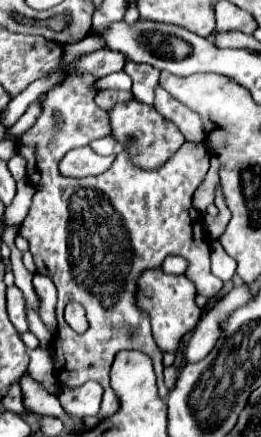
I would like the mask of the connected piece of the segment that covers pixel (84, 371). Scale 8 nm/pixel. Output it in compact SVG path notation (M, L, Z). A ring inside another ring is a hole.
M76 76L76 78L66 78L62 84L54 86L48 90L46 100L44 100L44 112L30 128L24 132L20 140L18 154L22 154L28 162L28 180L36 188L36 194L32 198L32 206L24 222L20 224L20 236L28 240L30 252L34 258L40 258L46 266L48 276L52 278L54 286L58 288L58 332L54 334L52 340L52 360L54 360L54 376L56 370L62 374L68 374L68 380L74 386L80 386L88 380L96 380L104 388L104 398L102 398L102 410L98 414L100 420L110 418L112 414L118 412L118 398L114 396L114 390L108 386L108 370L114 362L116 352L120 350L140 350L148 354L154 362L154 370L158 376L158 394L164 400L168 396L168 388L162 382L162 350L156 346L152 332L150 332L150 318L146 312L138 310L136 304L136 292L138 292L138 276L144 270L158 268L166 256L182 256L188 262L188 268L184 276L192 280L196 286L196 292L212 298L222 290L222 280L216 278L210 272L210 242L204 232L202 224L202 214L194 210L192 206L192 196L200 182L204 180L208 172L208 162L210 154L206 152L204 144L194 144L186 142L160 170L156 172L144 172L138 168L132 168L128 156L120 152L114 160L114 164L100 176L88 176L88 178L64 178L58 172L58 162L60 158L70 150L78 146L86 146L88 142L108 136L110 134L110 124L108 124L108 114L102 112L94 104L94 94L96 90L92 84L96 82L94 76ZM58 112L62 116L60 124L52 124L52 116ZM68 302L78 302L86 308L86 318L90 322L90 328L84 334L76 334L62 318L64 306ZM134 330L134 336L128 336L128 332Z

